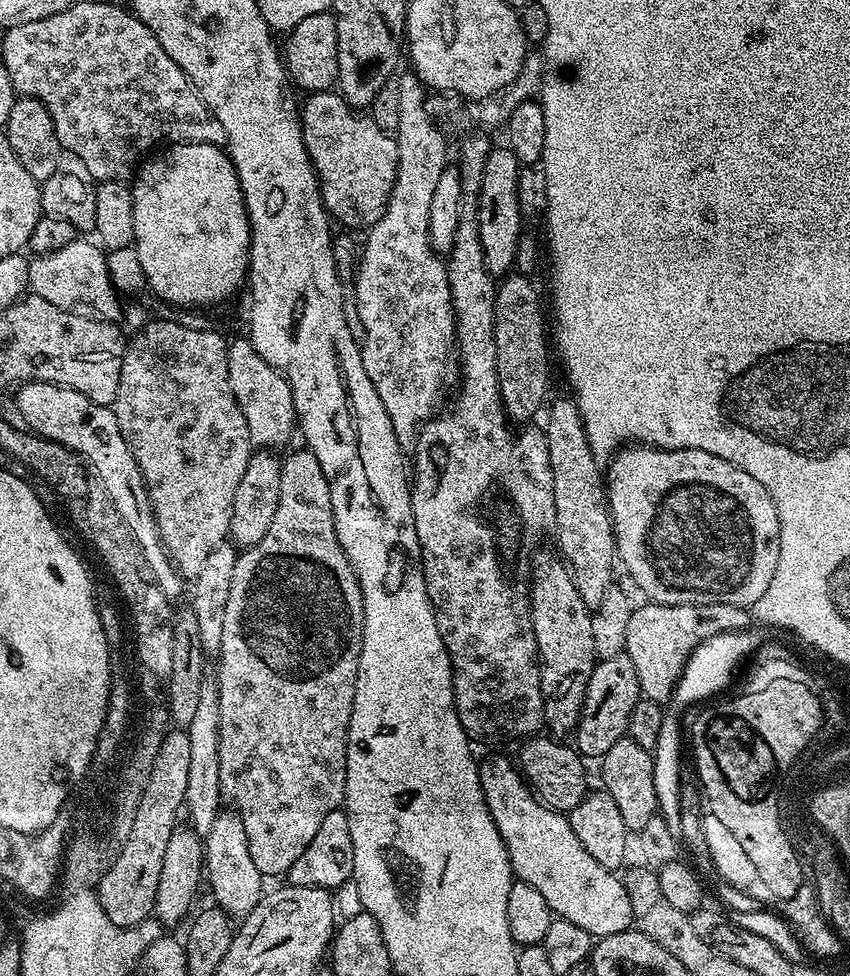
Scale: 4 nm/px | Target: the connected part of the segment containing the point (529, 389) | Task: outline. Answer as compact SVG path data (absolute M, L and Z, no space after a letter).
M517 272L508 273L505 278L497 285L496 298L495 298L495 358L496 358L496 369L498 370L499 378L499 392L500 397L503 399L504 411L507 413L511 421L518 421L518 424L527 423L540 408L547 392L548 384L550 382L550 364L548 362L548 348L550 352L550 346L546 344L546 322L544 320L544 314L542 312L542 304L538 296L538 292L534 283L529 277L524 276Z

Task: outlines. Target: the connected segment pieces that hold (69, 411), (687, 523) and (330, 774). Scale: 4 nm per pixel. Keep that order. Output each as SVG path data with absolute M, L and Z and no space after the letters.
M29 380L19 385L15 392L16 408L25 420L23 423L33 433L71 448L89 465L92 463L96 467L95 475L106 486L106 494L110 494L114 506L118 506L118 514L126 518L126 526L130 526L144 555L144 562L162 594L170 598L176 598L183 592L185 595L186 581L168 559L168 552L160 540L156 516L148 497L148 487L144 485L140 467L126 438L122 438L122 430L118 430L115 411L106 404L93 404L90 398L86 398L78 390L41 380Z
M628 446L617 451L611 457L612 470L606 476L608 493L608 510L612 514L612 532L616 536L616 550L619 563L624 563L628 576L645 592L647 599L653 604L669 604L670 606L686 606L687 604L729 604L739 608L751 609L752 605L766 594L766 586L770 586L770 578L774 578L774 570L778 566L780 553L780 519L772 496L746 470L736 464L726 462L714 454L706 454L706 450L693 448L673 448L661 450L655 446Z
M311 450L292 452L284 456L281 463L281 492L278 494L278 506L274 510L274 520L266 536L252 547L245 547L237 555L234 566L234 582L230 582L230 599L224 607L222 618L222 646L218 653L220 673L214 676L216 693L220 703L220 737L218 738L218 774L220 790L225 801L228 800L237 816L244 824L246 842L252 852L254 866L258 866L261 876L283 877L302 858L302 850L310 846L318 826L326 814L337 811L344 803L346 786L346 758L348 757L348 727L354 706L356 693L356 675L360 669L360 647L364 637L364 595L360 593L360 581L356 578L356 569L348 561L347 554L338 542L334 526L334 514L330 502L330 486L318 458Z

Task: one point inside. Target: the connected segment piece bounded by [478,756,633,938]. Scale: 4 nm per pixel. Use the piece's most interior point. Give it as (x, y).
(541, 847)

